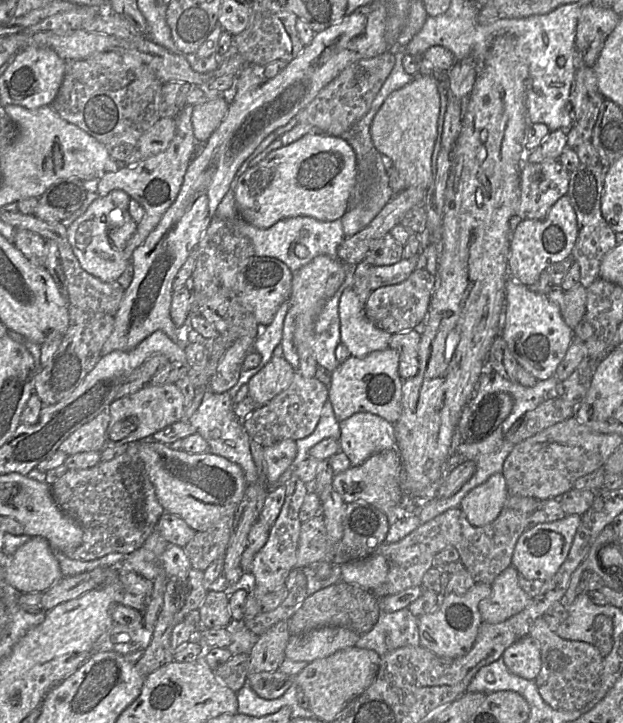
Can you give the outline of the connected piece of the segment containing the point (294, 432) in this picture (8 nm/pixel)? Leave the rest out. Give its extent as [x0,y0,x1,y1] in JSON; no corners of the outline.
[243,371,329,447]

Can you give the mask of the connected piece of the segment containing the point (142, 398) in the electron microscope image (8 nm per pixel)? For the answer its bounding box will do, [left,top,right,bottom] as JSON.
[107,383,184,447]

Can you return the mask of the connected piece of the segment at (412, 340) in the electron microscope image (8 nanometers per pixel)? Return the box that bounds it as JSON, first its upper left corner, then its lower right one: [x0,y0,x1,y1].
[389,329,421,380]

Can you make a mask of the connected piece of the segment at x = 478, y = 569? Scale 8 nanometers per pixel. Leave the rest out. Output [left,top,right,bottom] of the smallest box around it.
[373,507,528,599]

